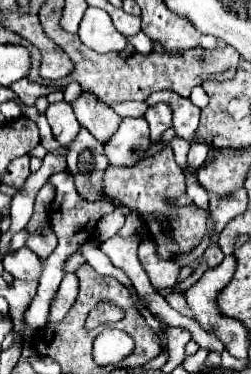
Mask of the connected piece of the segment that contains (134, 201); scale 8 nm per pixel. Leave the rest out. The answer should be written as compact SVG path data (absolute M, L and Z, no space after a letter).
M164 145L162 151L142 159L138 165L126 169L126 167L110 167L104 173L104 183L106 183L106 193L114 195L116 199L120 199L122 203L126 203L126 207L130 207L132 211L138 211L138 215L142 217L142 221L148 225L150 237L156 241L158 245L158 253L162 259L174 259L176 255L184 255L190 253L206 235L206 213L198 207L176 207L172 205L174 199L178 199L180 195L186 193L186 175L184 171L176 165L174 161L174 153L170 145Z

